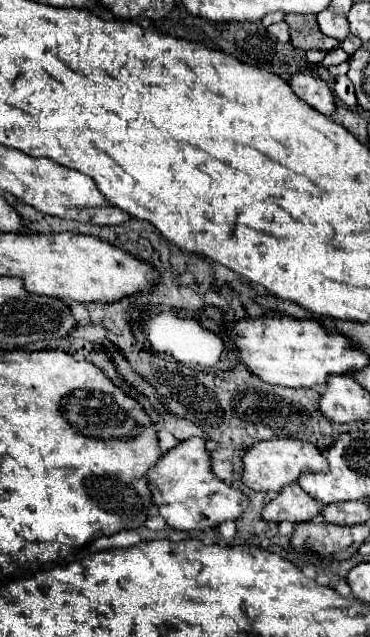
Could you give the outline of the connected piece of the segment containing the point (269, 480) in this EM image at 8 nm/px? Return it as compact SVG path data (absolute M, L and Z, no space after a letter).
M266 439L244 449L242 455L242 483L254 491L280 491L284 485L294 483L304 471L326 471L326 461L320 449L300 439Z

